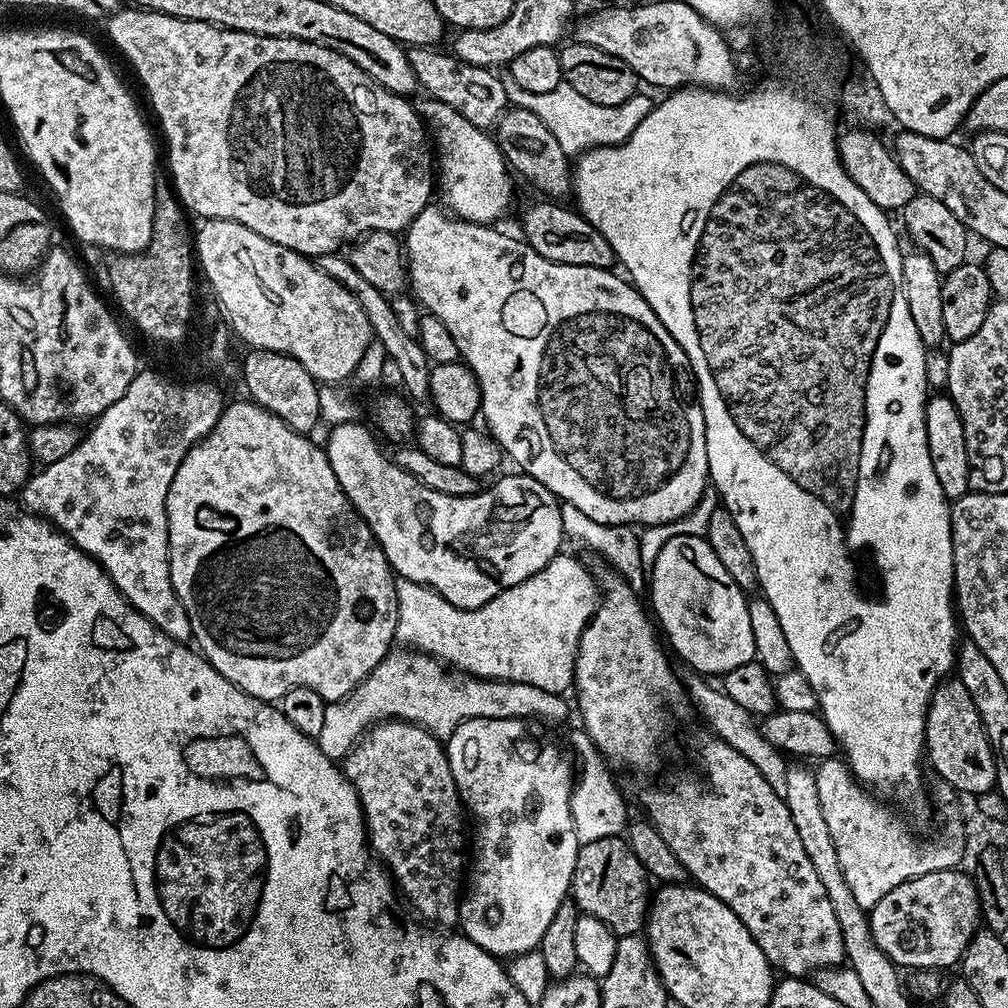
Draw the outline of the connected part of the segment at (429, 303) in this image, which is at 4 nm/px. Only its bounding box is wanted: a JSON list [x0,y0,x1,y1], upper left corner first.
[402,206,710,526]

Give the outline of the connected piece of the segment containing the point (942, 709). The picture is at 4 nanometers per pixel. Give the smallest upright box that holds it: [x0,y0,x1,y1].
[924,679,996,798]

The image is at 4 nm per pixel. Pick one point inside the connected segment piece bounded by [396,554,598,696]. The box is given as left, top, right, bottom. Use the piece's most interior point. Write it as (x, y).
(530, 633)

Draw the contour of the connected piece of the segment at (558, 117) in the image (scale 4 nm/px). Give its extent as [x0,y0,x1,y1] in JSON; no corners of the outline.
[499,70,654,158]

